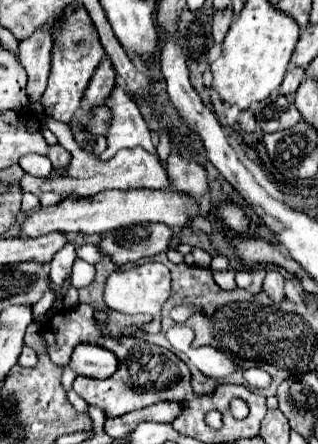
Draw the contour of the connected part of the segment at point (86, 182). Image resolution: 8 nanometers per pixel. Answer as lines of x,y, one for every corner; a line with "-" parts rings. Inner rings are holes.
46,117
46,127
58,137
58,141
72,153
72,161
70,167
66,171
60,173
52,173
48,179
38,179
32,175
24,175
20,181
22,191
40,195
44,191
56,191
60,195
68,195
68,193
78,193
82,197
90,197
102,191
110,191
110,189
162,189
162,187
170,187
170,177
162,165
162,161
158,159
158,155
146,153
146,149
122,149
116,153
116,157
108,159
108,161
100,161
98,157
84,153
76,139
74,133
70,129
70,125
62,123
62,121
54,121
54,117

